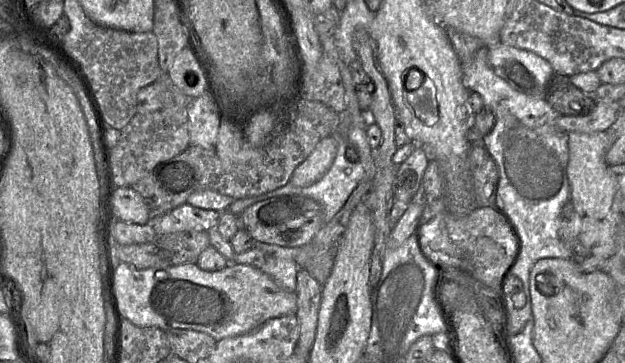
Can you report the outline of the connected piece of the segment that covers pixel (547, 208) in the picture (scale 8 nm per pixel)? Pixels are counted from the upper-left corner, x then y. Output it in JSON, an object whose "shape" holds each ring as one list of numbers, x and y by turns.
{"shape":[[443,27,460,62,465,62,464,65,462,64,465,86,469,91,481,95,485,108,489,109,495,118,494,128,489,134,483,136,483,142,498,168,496,205,499,198,498,191,501,191,504,187,503,207,500,200,497,208,505,214,519,240,519,252,508,273,514,275,523,284,523,291,528,297,530,272,538,260,546,258,570,259,571,256,558,233,562,208,570,201,570,184,567,177,569,162,568,135,556,128,555,120,560,114,552,108,546,99,516,91,494,72,487,60,488,45,485,45,476,37]]}

